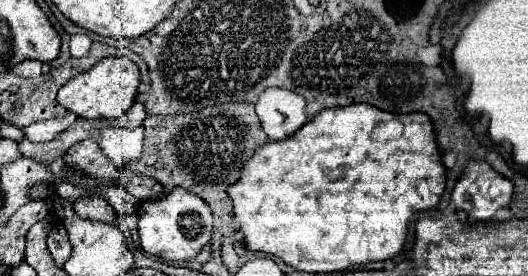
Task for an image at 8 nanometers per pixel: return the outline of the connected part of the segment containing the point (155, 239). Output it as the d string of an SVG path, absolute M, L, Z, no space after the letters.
M173 188L173 192L167 192L157 200L143 200L137 220L141 248L163 260L193 260L211 240L211 228L209 206L193 192L185 192L185 188Z

